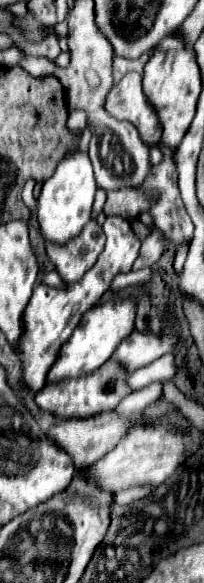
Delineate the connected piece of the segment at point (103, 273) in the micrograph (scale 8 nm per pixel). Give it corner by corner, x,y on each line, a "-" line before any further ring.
108,216
102,228
106,228
106,248
98,256
96,264
82,276
80,282
67,283
66,289
57,289
45,284
37,284
34,287
32,300
24,312
24,336
20,340
20,354
18,354
22,362
24,382
32,392
44,388
48,370
58,358
60,348
70,340
82,314
94,308
100,302
100,296
110,288
112,278
120,272
130,272
134,260
138,258
140,240
132,230
130,220
124,220
122,216

